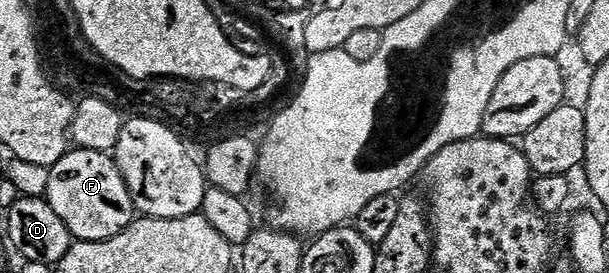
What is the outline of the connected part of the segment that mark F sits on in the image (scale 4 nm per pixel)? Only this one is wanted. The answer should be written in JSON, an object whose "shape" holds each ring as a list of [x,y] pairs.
{"shape":[[[72,148],[64,158],[57,160],[55,166],[50,167],[50,172],[45,201],[51,205],[53,212],[57,212],[57,216],[61,216],[65,228],[69,228],[72,239],[81,242],[109,240],[135,221],[137,211],[133,204],[133,196],[129,196],[129,188],[110,153],[102,154],[96,150]]]}

